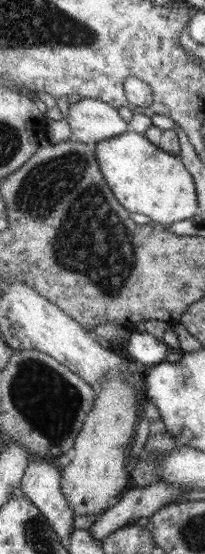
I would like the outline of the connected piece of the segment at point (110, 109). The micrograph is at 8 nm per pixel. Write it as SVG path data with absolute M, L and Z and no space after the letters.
M82 99L70 105L67 122L81 143L95 145L125 134L129 124L110 103L99 99Z

